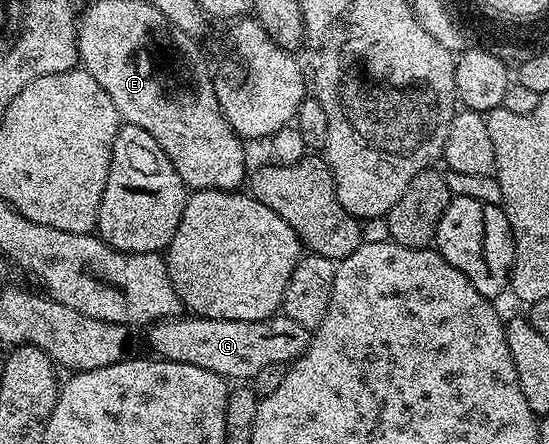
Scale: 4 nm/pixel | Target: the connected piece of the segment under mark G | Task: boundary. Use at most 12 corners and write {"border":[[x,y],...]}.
{"border":[[192,314],[150,324],[158,358],[249,381],[307,352],[310,328]]}

